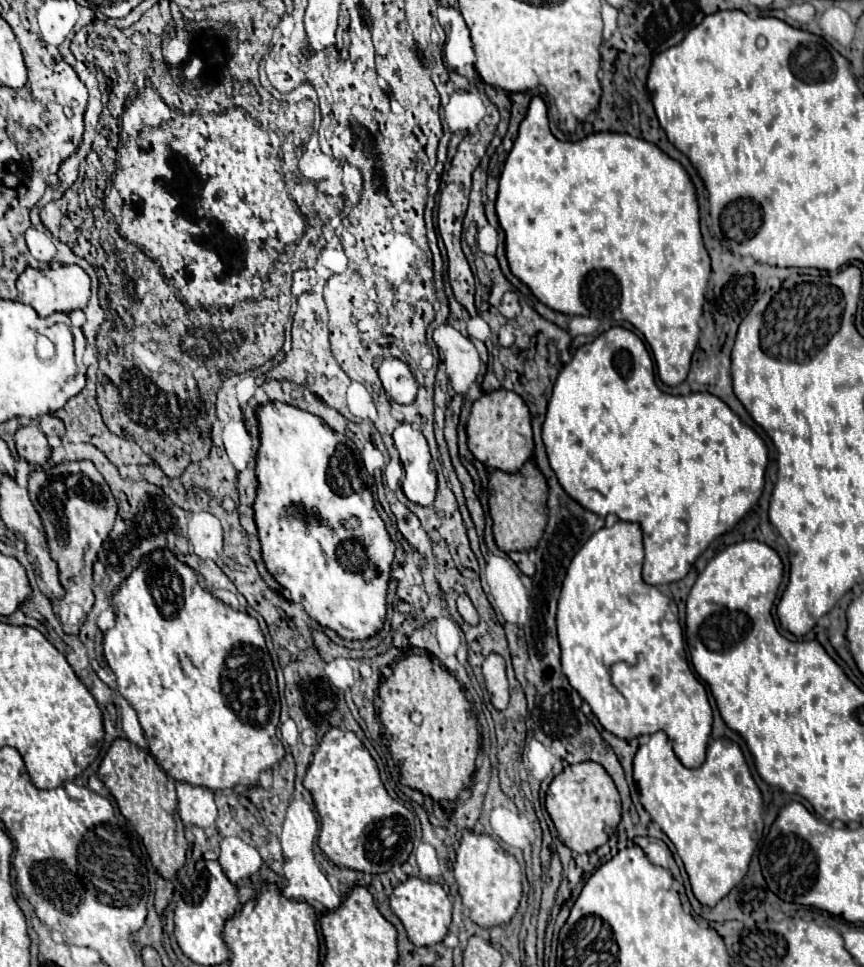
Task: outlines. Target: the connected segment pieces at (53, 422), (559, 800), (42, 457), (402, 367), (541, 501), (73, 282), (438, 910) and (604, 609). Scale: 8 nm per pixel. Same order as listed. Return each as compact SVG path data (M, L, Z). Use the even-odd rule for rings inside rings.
M44 413L40 417L40 429L50 437L50 435L58 435L64 437L64 423L62 419L58 419L54 413Z
M584 761L568 765L560 775L554 777L546 793L546 809L562 843L574 853L590 853L610 839L612 825L618 825L620 821L622 803L606 769L600 763Z
M20 425L14 439L18 455L26 459L30 465L38 467L50 457L50 445L46 441L46 435L38 429L38 425Z
M388 357L382 361L382 365L378 367L378 375L382 379L382 385L388 393L390 399L394 399L396 403L412 403L416 399L416 391L418 391L418 383L414 373L410 371L410 367L396 359L396 357Z
M528 461L520 473L494 471L490 475L490 495L488 497L490 497L488 505L490 505L490 517L494 521L492 531L494 531L496 545L504 553L526 551L530 547L536 547L544 533L546 521L548 521L548 505L546 505L548 483L546 483L546 477L536 467L536 463ZM520 487L522 487L522 497L520 497ZM520 499L522 499L522 507L520 507Z
M64 265L56 271L54 269L26 267L24 273L18 277L16 287L20 293L20 301L30 305L38 313L38 317L48 317L54 311L72 313L76 309L84 309L88 299L90 299L90 277L78 265Z
M410 877L408 881L400 883L394 889L394 893L390 897L390 909L402 921L402 925L406 927L408 939L414 945L440 943L444 939L444 935L448 933L448 925L452 921L452 903L448 899L446 891L442 889L442 885L432 883L432 881L422 881L416 877Z
M616 521L612 527L602 527L596 531L578 551L578 555L572 559L570 569L566 573L564 585L562 585L562 595L558 601L558 613L556 613L556 625L558 625L558 641L562 649L562 669L566 677L570 679L570 685L580 693L584 701L592 707L592 713L598 717L598 721L614 733L620 739L634 739L640 735L652 735L656 731L666 731L668 739L674 743L674 753L682 761L684 767L700 767L706 759L706 747L708 747L708 737L712 731L712 707L708 701L706 687L702 681L690 671L690 665L686 661L686 651L684 651L684 633L680 627L678 619L678 607L672 597L664 595L658 591L658 587L648 585L642 581L642 561L644 561L644 547L642 547L642 529L638 523L626 523L626 521Z

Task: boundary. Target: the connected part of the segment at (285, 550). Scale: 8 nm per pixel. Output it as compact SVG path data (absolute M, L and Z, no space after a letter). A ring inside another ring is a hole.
M278 401L266 403L258 407L256 415L260 421L262 445L256 455L258 493L254 519L268 571L290 591L294 603L300 603L314 621L336 631L342 639L354 641L376 635L386 621L386 591L396 545L374 507L374 479L364 469L358 449L350 439L332 431L322 419L292 405ZM300 503L304 509L302 515L298 511Z

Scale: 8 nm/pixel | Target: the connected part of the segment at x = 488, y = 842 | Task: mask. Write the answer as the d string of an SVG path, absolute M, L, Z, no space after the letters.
M464 831L454 861L454 877L464 903L464 915L476 925L492 929L508 923L516 915L522 899L522 869L516 857L504 851L490 835Z

